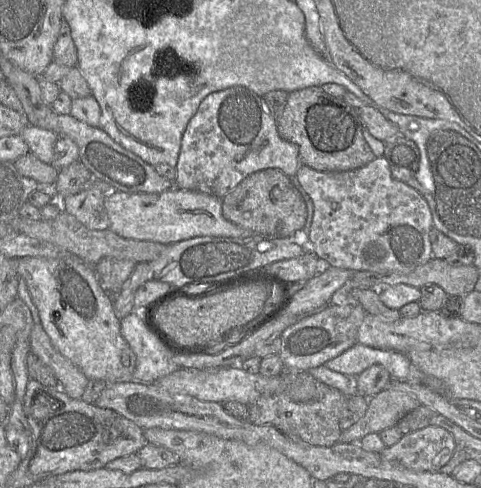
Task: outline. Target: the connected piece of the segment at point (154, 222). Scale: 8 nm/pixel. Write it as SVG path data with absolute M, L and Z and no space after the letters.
M171 188L160 193L112 191L104 199L111 231L123 238L169 245L200 236L244 238L255 233L243 229L222 215L221 199L198 191Z

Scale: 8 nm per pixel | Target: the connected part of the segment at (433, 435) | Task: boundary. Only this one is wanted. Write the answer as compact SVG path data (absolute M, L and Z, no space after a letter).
M427 426L403 435L399 442L386 447L380 455L418 472L441 472L453 457L456 442L440 426Z

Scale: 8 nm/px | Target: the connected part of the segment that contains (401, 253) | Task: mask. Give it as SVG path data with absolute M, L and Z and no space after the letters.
M384 156L375 157L360 168L341 172L318 171L301 164L296 177L314 204L310 249L330 266L352 271L409 273L434 258L429 236L434 226L429 205L414 188L392 177Z

